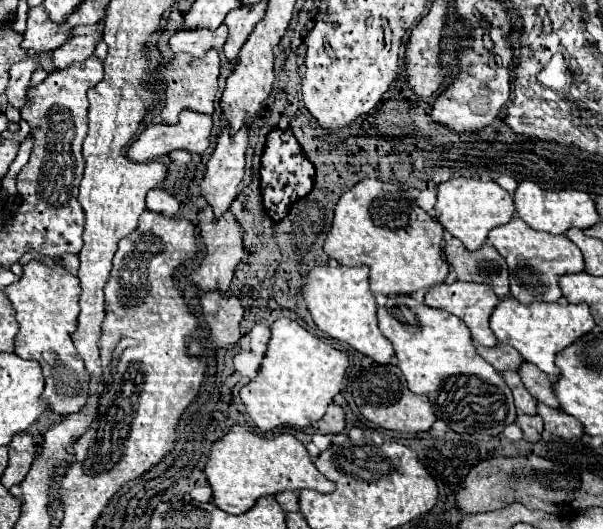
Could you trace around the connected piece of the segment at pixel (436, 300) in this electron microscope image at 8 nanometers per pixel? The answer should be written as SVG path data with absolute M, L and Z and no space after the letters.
M456 281L456 283L452 283L452 285L442 283L442 285L434 287L434 289L430 289L430 291L426 293L426 301L424 301L424 303L426 303L428 307L444 309L444 311L448 311L448 313L460 317L460 319L468 325L468 329L470 329L470 333L472 333L472 339L474 339L478 345L496 347L498 341L494 341L494 333L492 333L488 321L490 321L490 315L492 315L494 307L498 305L498 301L500 301L500 299L494 295L494 291L490 289L490 285L478 285L478 283L462 283L462 281Z

